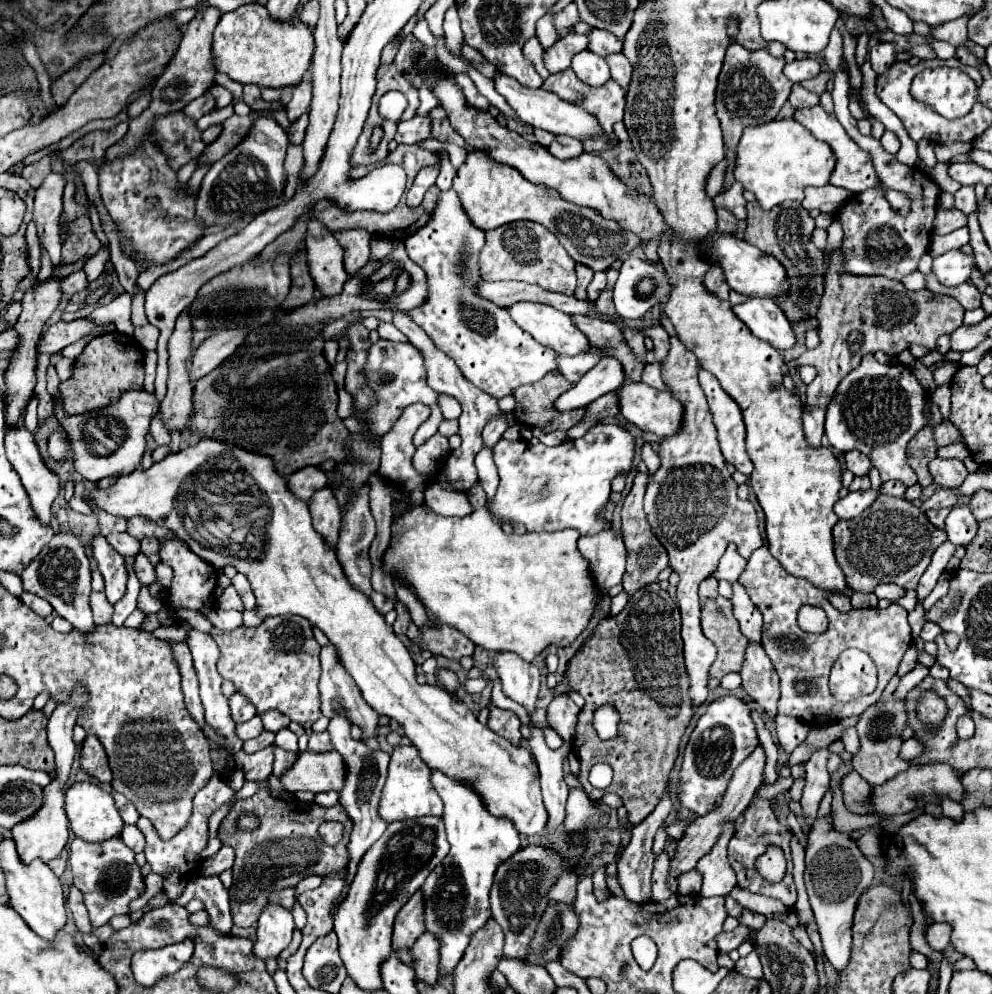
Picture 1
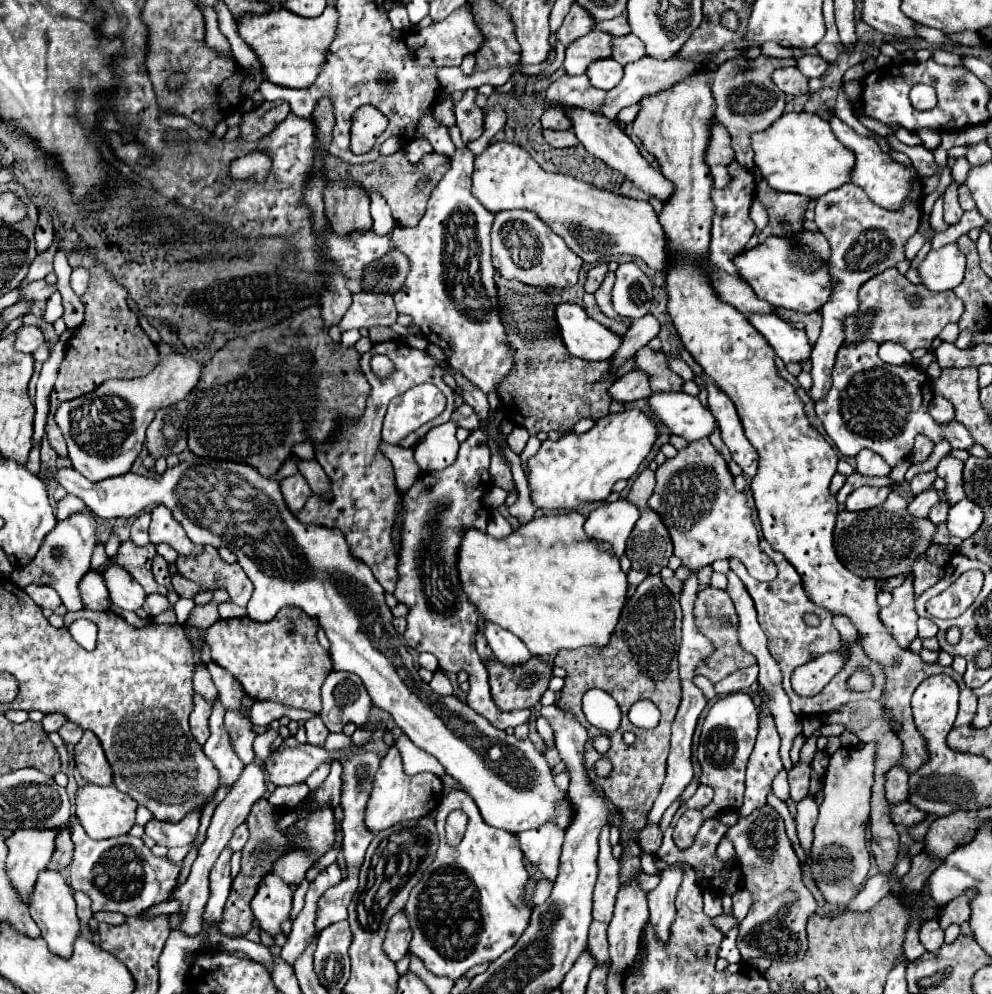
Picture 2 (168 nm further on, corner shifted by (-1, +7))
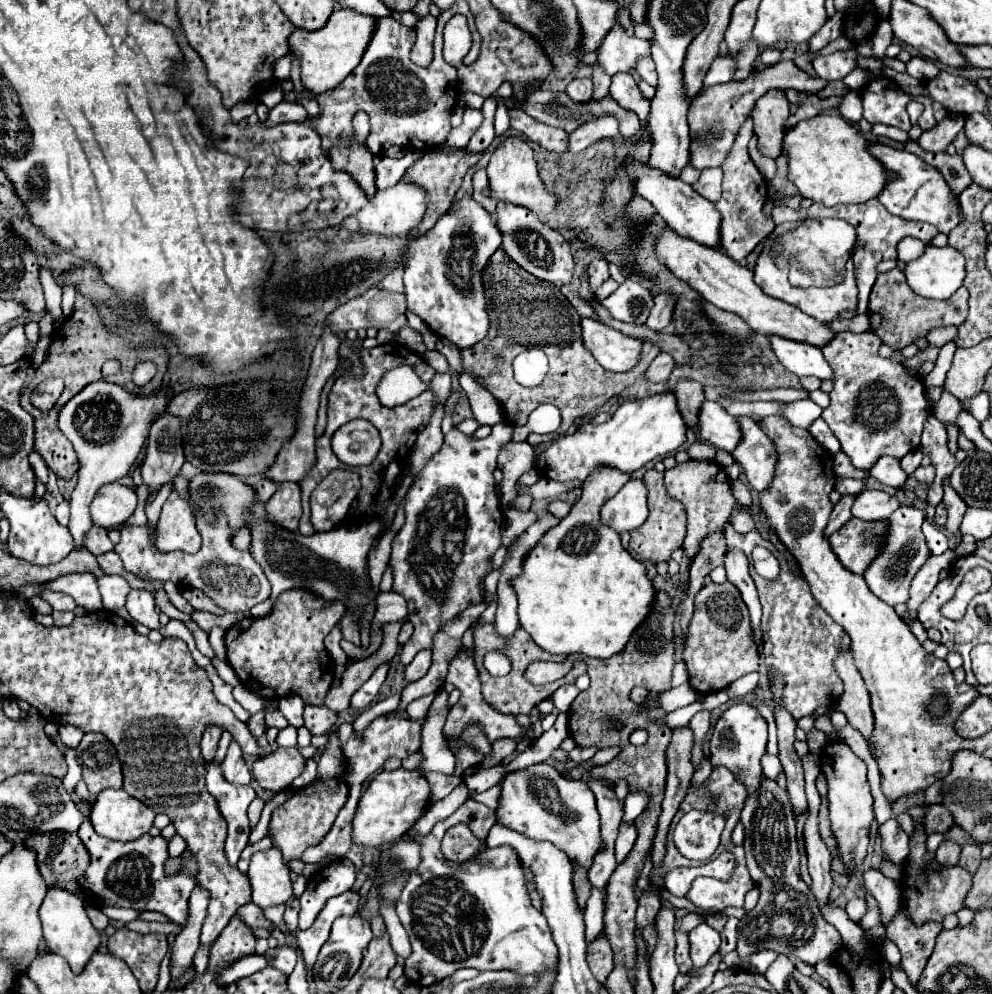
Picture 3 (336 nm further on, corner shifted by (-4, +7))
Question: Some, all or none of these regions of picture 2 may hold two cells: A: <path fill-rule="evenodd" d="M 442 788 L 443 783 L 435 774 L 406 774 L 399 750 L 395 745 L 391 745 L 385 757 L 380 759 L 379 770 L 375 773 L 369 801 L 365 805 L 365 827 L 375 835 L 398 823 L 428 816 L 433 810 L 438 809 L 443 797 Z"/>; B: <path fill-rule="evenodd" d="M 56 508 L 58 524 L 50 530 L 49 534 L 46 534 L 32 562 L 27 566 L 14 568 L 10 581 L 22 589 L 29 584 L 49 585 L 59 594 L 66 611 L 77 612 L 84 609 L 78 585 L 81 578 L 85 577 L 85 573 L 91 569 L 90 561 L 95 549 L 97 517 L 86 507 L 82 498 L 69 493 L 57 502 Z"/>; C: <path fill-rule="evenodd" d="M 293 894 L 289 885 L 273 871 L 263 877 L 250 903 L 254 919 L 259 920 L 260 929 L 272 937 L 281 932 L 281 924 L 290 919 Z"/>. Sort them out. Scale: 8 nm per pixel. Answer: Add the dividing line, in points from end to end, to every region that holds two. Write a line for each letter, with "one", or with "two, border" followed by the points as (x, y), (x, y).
A: one
B: two, border (85, 507), (71, 514), (58, 521)
C: one

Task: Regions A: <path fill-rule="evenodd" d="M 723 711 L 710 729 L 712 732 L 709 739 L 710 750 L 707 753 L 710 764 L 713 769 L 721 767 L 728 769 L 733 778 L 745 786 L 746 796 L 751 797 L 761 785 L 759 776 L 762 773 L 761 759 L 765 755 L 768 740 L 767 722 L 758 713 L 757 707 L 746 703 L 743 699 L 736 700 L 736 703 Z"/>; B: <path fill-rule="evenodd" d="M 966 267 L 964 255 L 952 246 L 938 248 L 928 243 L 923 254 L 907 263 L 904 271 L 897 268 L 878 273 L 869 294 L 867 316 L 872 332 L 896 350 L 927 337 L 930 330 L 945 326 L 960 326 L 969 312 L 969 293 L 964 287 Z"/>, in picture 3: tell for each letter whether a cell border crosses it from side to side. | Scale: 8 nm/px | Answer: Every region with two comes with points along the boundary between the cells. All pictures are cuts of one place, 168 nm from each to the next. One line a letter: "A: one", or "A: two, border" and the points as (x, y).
A: one
B: two, border (903, 271), (907, 284), (923, 297), (945, 299), (963, 285)

